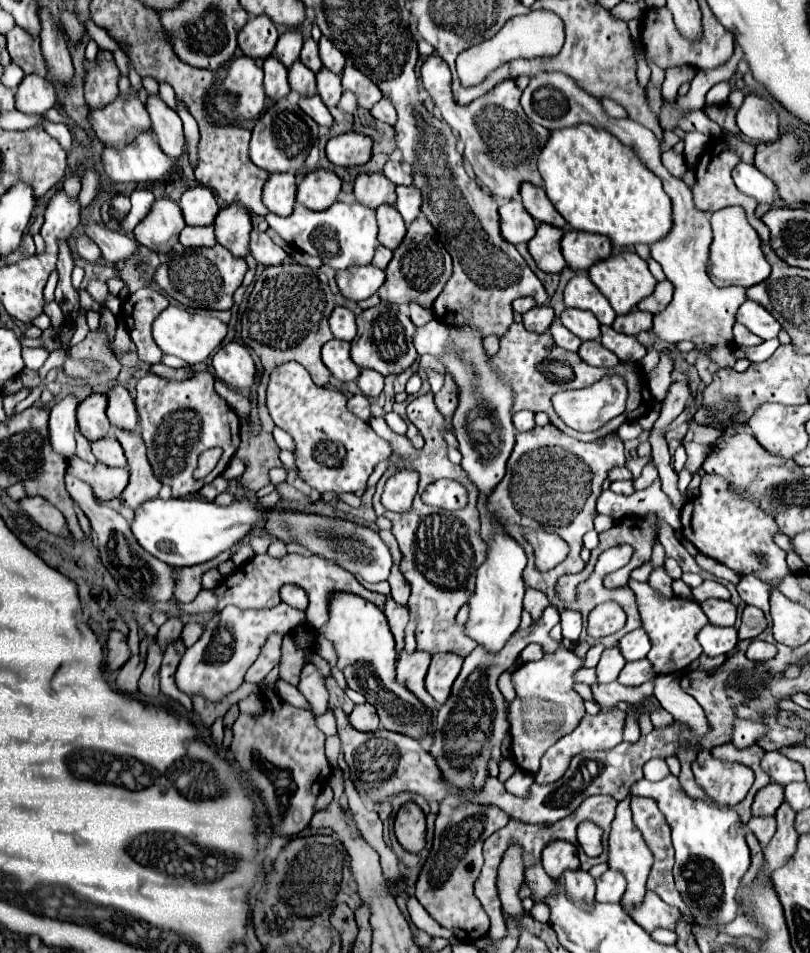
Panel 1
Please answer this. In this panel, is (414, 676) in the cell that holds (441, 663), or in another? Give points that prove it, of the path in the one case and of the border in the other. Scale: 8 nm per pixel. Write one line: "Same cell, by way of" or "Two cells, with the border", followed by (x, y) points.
Two cells, with the border (431, 657), (431, 664), (425, 677), (425, 685), (426, 690), (432, 695), (438, 706)

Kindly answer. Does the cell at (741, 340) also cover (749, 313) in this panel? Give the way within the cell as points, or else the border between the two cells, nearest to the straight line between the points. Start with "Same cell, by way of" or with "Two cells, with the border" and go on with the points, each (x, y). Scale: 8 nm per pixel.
Two cells, with the border (737, 321), (740, 324), (746, 326), (746, 328), (748, 328), (750, 332), (753, 332), (754, 334), (756, 334), (756, 336), (759, 336), (763, 341)

